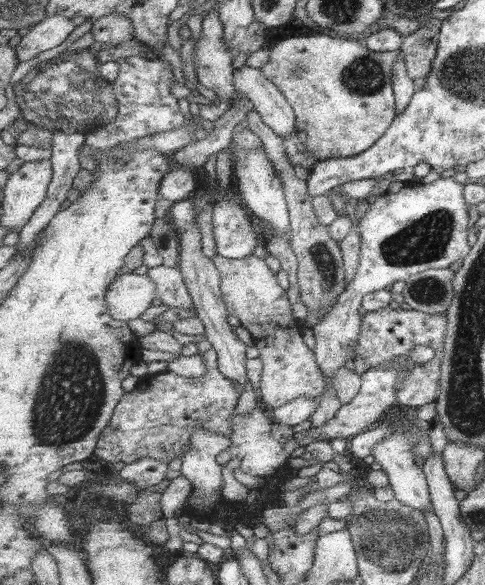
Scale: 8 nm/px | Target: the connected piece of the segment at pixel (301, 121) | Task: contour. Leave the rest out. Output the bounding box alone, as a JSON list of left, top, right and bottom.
[261,34,401,159]

